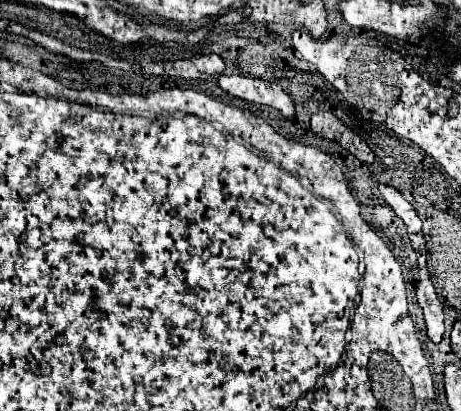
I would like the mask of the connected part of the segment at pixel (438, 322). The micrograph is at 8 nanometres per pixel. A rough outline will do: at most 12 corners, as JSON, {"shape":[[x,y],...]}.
{"shape":[[422,308],[428,338],[440,344],[444,334],[444,310]]}

